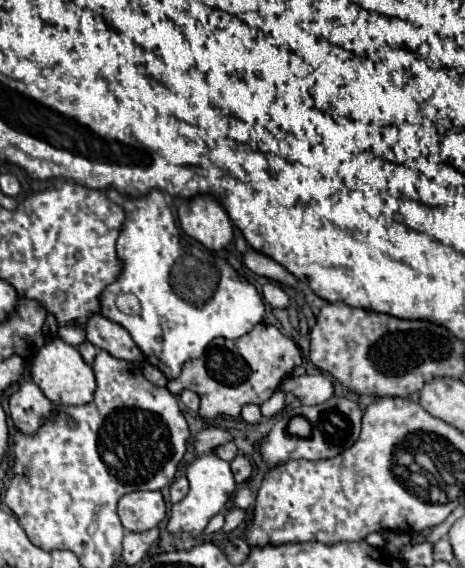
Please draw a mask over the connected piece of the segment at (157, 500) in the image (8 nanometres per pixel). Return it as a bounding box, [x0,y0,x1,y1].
[118,492,166,532]

